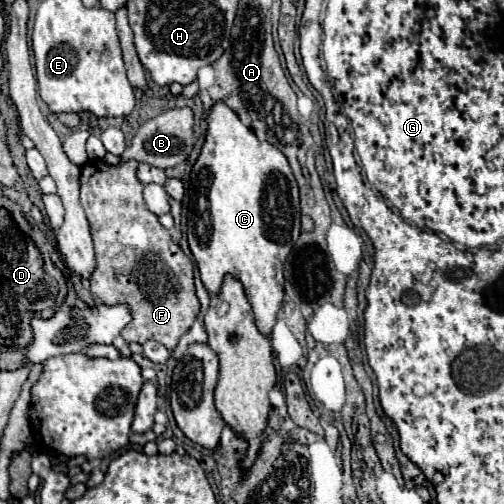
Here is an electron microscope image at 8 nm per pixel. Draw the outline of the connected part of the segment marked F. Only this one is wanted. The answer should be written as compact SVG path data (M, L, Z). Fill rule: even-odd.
M92 159L82 165L80 203L90 221L96 261L98 261L96 271L90 279L90 285L92 285L92 293L100 299L100 303L126 305L130 309L132 321L120 331L126 343L132 343L132 341L144 343L148 339L154 339L164 347L174 349L178 339L192 327L200 311L200 303L194 293L192 261L184 255L180 245L170 239L168 231L160 225L158 217L152 211L148 211L142 199L144 185L138 181L136 169L138 169L138 161L134 159L120 165L108 165L104 159L98 159L98 161Z

